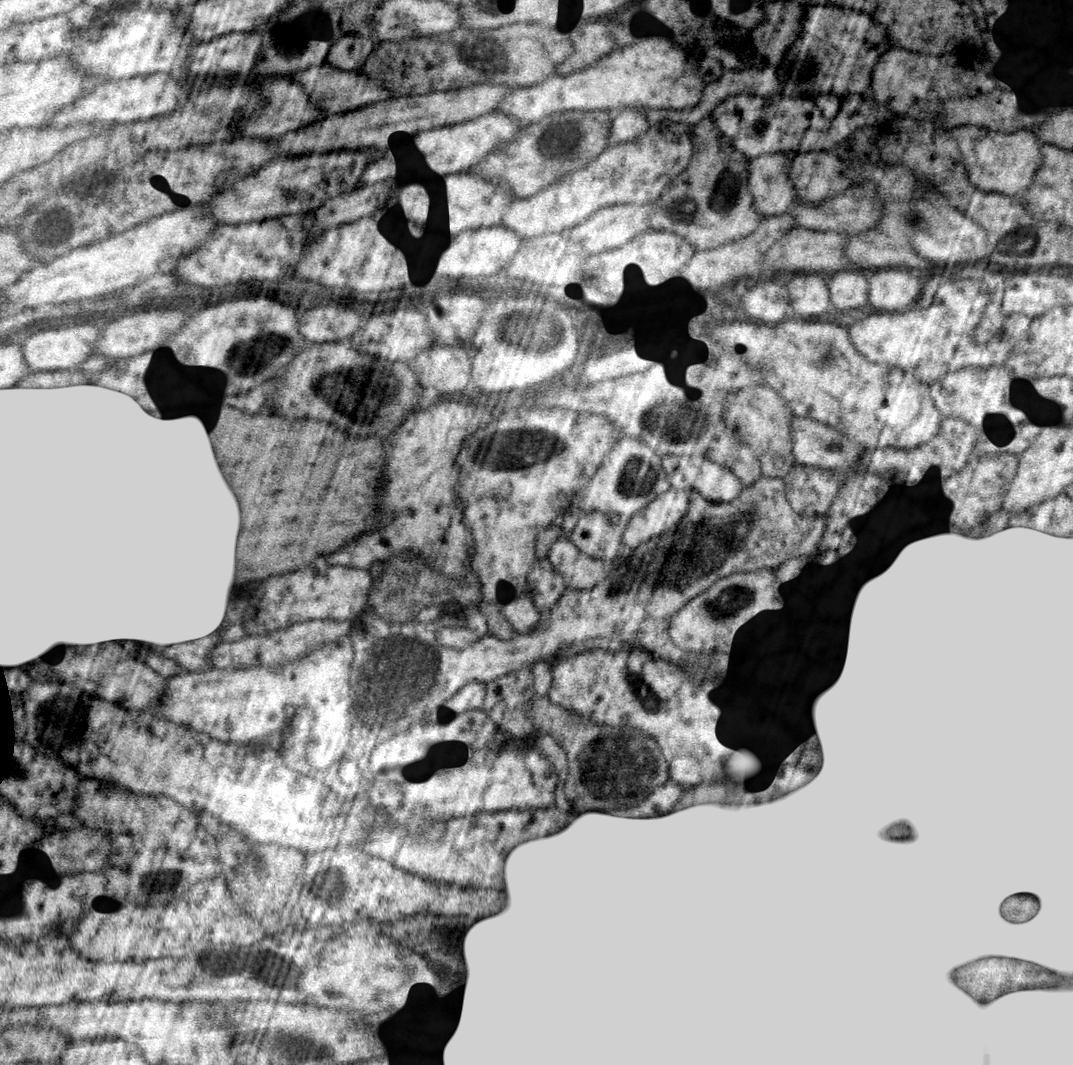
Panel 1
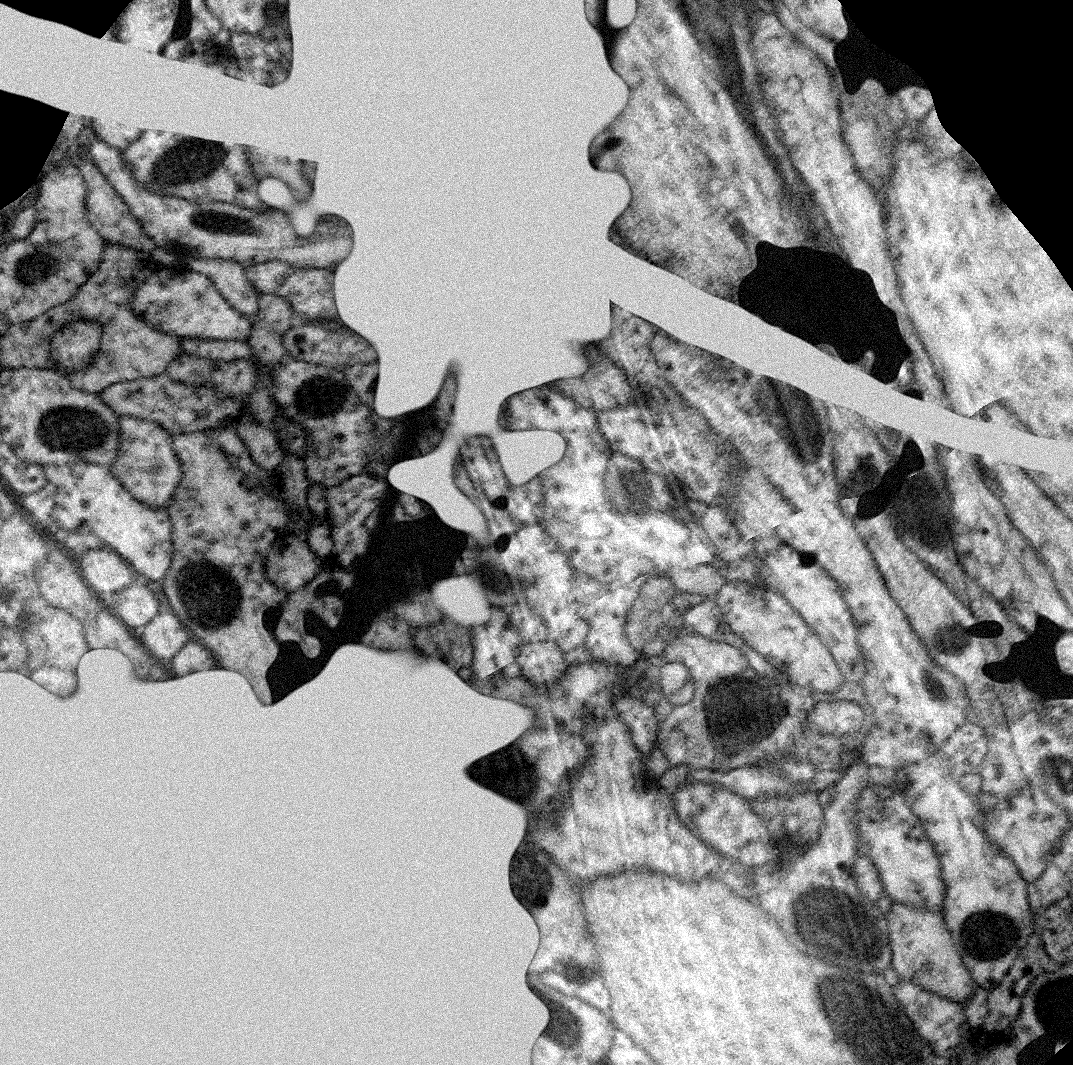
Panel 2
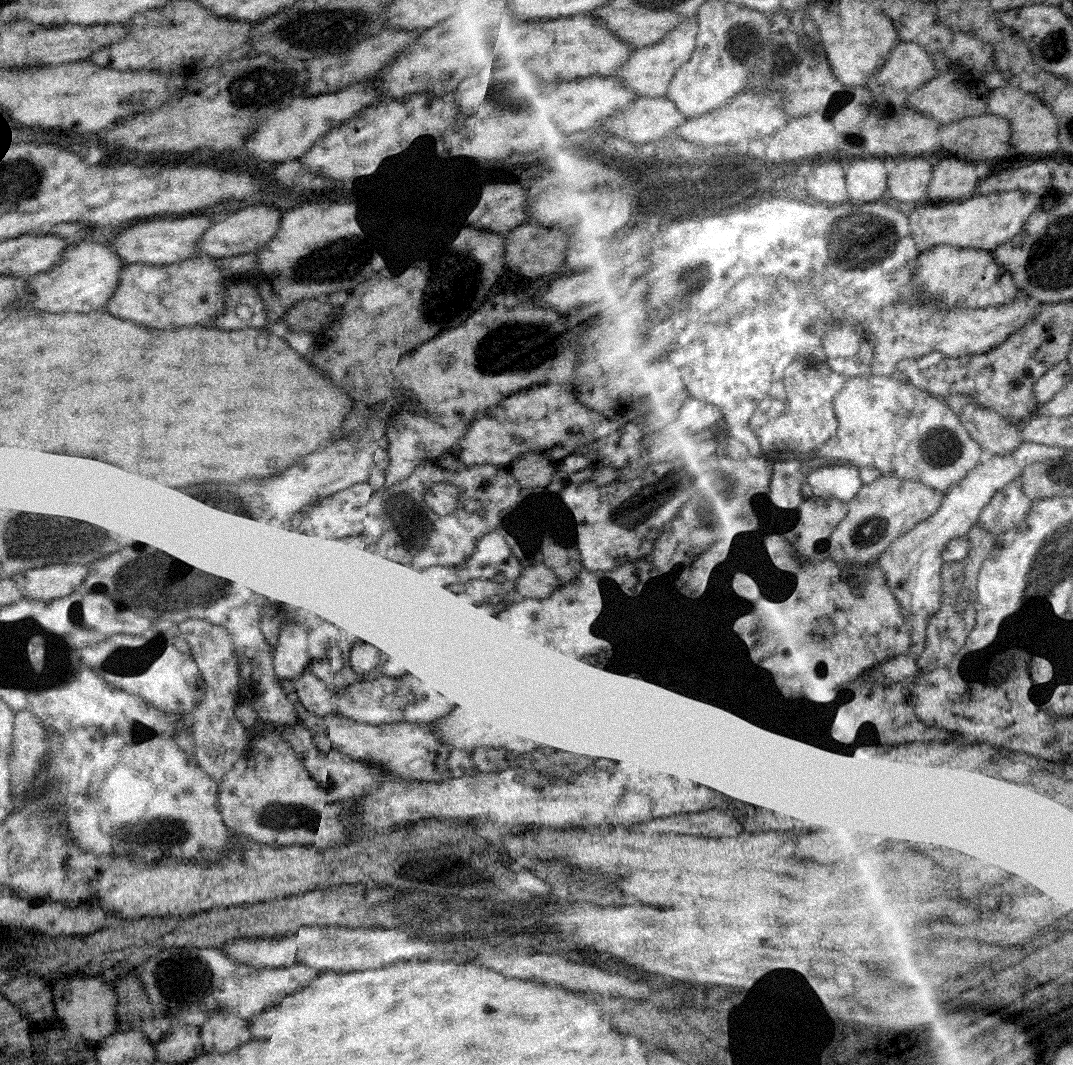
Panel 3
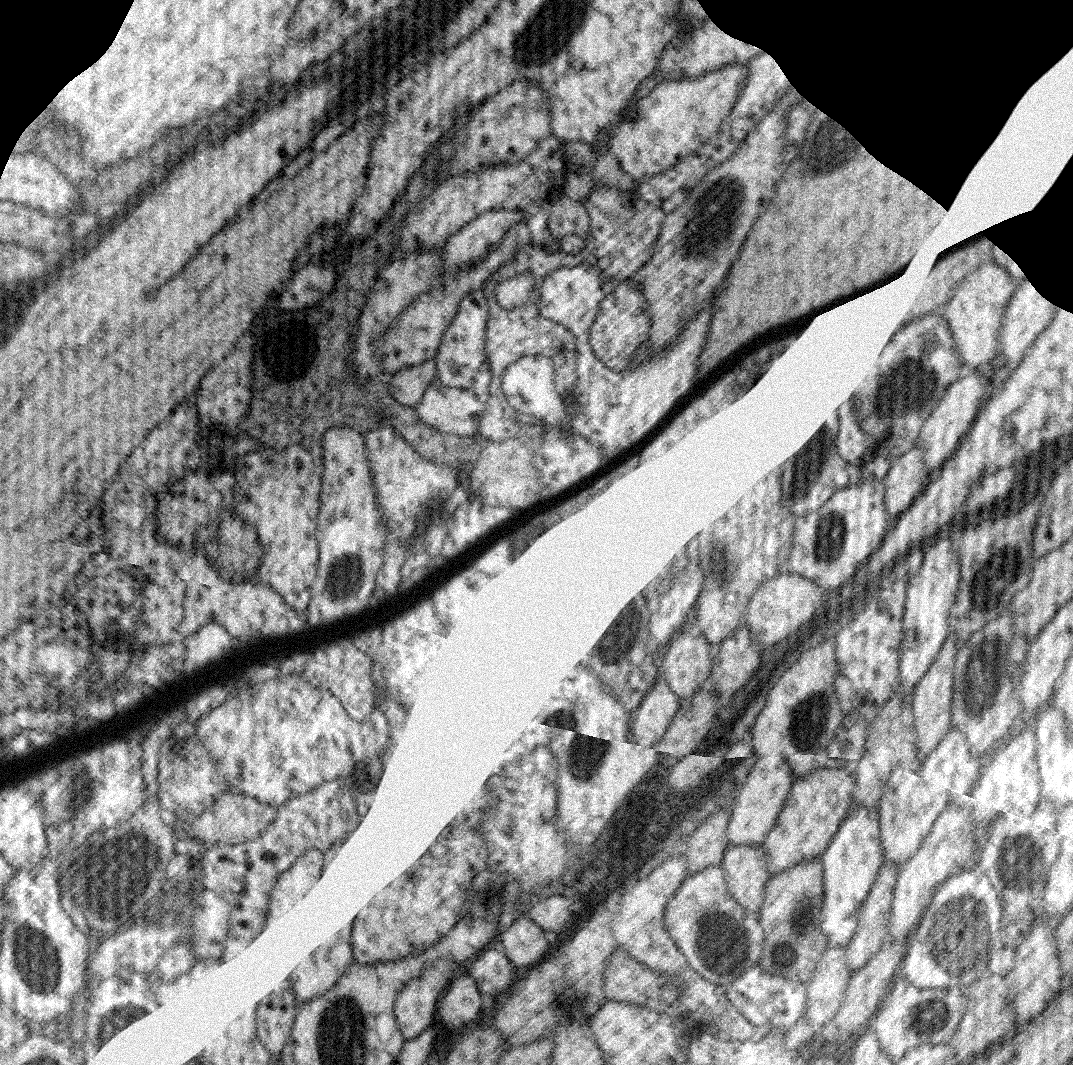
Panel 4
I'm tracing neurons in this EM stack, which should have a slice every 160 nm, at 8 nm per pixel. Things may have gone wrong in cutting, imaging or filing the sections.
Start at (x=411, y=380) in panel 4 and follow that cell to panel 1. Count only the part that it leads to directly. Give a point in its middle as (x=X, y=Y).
(x=610, y=767)

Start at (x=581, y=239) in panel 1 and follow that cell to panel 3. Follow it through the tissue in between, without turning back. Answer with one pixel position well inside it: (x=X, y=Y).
(x=731, y=37)

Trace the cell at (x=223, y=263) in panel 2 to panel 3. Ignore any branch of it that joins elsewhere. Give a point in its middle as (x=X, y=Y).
(x=912, y=564)

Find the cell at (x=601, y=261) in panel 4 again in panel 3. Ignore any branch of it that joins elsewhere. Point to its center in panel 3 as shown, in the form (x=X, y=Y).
(x=219, y=738)

